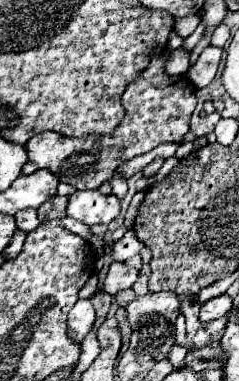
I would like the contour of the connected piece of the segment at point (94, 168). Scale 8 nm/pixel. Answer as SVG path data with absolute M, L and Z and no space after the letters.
M165 51L143 69L137 81L129 83L123 93L125 117L111 135L79 137L69 139L53 131L39 133L31 137L25 145L29 161L23 167L23 173L35 173L39 169L49 169L59 177L59 181L75 185L77 189L99 189L101 183L109 181L117 169L127 159L149 153L161 143L181 143L189 131L189 119L197 105L197 87L189 81L187 75L167 75L165 61L171 51Z

